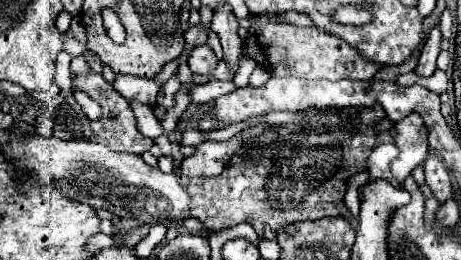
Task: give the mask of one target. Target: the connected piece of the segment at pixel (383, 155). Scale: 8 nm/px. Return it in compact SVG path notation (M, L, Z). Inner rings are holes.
M383 143L377 145L369 157L369 173L371 179L389 179L391 171L389 171L389 163L399 155L399 149L393 143Z

